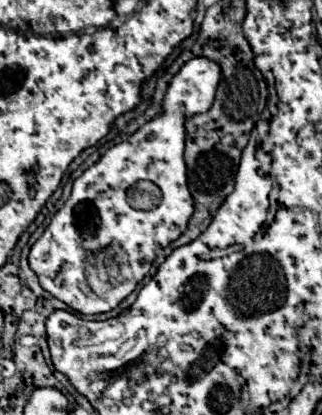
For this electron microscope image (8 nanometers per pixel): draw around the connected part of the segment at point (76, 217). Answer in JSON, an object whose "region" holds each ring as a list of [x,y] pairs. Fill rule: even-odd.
{"region":[[[207,57],[189,59],[169,81],[167,93],[161,103],[163,111],[147,121],[143,127],[139,127],[135,133],[131,133],[127,141],[121,141],[107,149],[99,157],[99,161],[95,161],[89,169],[83,171],[79,179],[75,179],[71,197],[51,219],[45,233],[35,241],[29,253],[29,265],[39,277],[39,283],[41,287],[45,287],[45,291],[83,315],[111,311],[149,273],[151,263],[157,257],[157,249],[167,247],[187,229],[187,221],[193,213],[193,197],[187,187],[187,167],[183,161],[187,135],[185,119],[209,111],[215,99],[219,79],[221,69],[215,61]],[[139,179],[149,179],[151,183],[147,183],[147,187],[137,187]]]}

